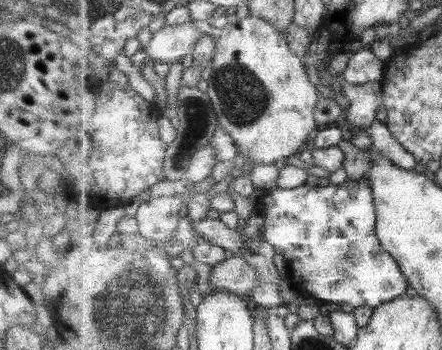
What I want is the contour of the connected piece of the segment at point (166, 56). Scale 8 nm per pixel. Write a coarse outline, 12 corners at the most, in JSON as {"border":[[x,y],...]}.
{"border":[[193,22],[166,23],[144,51],[170,65],[190,55],[204,35]]}

